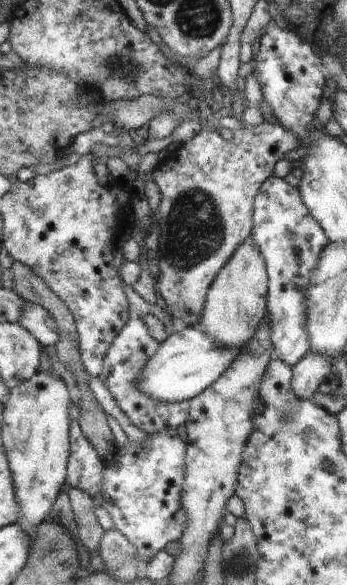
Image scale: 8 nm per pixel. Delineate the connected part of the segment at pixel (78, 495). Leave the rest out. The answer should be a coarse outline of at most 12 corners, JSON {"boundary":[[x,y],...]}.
{"boundary":[[68,486],[81,541],[98,554],[107,532],[96,515],[100,503]]}

